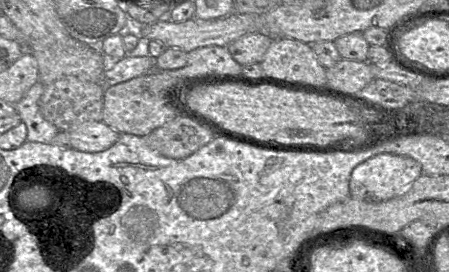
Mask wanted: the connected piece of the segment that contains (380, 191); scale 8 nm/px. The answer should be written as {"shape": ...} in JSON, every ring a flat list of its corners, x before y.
{"shape":[[383,153,356,166,350,176,349,191,353,199,368,203,380,203,404,194,422,175,421,165,414,159]]}

